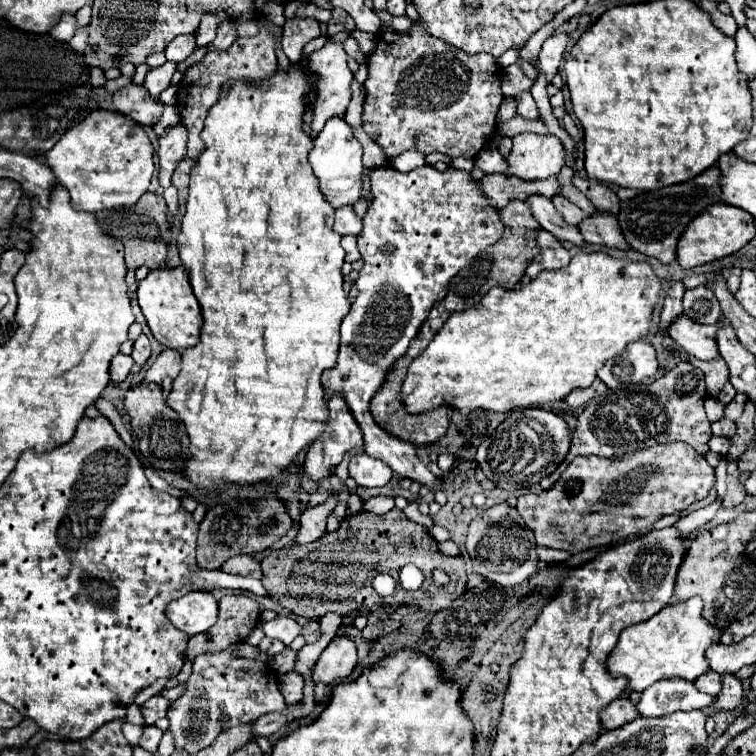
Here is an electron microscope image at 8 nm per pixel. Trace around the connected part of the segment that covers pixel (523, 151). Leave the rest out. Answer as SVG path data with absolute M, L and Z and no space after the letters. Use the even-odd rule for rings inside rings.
M520 133L512 137L512 149L506 159L508 169L504 175L508 177L518 177L524 181L534 181L534 179L546 179L550 175L560 173L564 167L564 147L556 135L536 135L536 133Z

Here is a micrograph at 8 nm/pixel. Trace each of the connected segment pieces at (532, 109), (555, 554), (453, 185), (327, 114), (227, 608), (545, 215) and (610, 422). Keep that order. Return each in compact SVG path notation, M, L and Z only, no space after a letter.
M522 91L516 95L516 113L524 119L538 119L538 107L536 107L530 91Z
M536 547L536 553L538 553L540 561L544 561L544 563L562 563L570 557L566 551L554 551L554 549L546 549L546 547Z
M424 165L410 173L400 173L392 167L378 167L372 169L370 181L374 201L368 207L368 213L364 217L364 229L358 235L358 249L364 259L364 267L360 271L360 277L356 279L358 297L354 299L350 313L342 321L342 343L338 353L338 365L334 369L324 371L322 387L326 393L344 397L350 413L354 415L356 423L364 433L364 451L370 457L384 461L400 477L418 481L420 485L426 485L432 493L436 493L444 491L442 479L438 479L434 473L428 471L428 467L418 459L416 447L412 443L392 437L376 425L368 409L370 399L386 381L390 367L408 351L410 341L418 335L434 303L446 297L450 279L462 267L472 263L472 259L480 251L494 245L502 237L504 223L500 219L500 211L488 203L484 191L480 189L480 183L468 171L448 167L444 173L440 173L432 165Z
M328 41L320 51L314 51L310 57L308 57L308 65L306 65L306 71L314 77L314 87L316 87L316 101L312 105L312 111L314 111L314 119L310 123L312 127L312 133L320 133L324 123L332 117L344 117L346 113L346 107L350 103L350 83L354 79L352 71L348 69L348 63L346 63L348 55L342 47L342 43L334 43L334 41Z
M224 595L218 601L218 621L216 621L216 625L212 625L212 629L208 629L208 633L200 633L200 635L188 639L188 649L186 649L188 659L194 659L196 655L206 653L206 651L222 651L232 643L244 641L250 635L250 631L256 627L258 615L260 615L260 609L258 609L256 599L252 599L248 595Z
M530 195L530 197L526 199L526 203L532 207L532 213L534 213L536 221L538 221L546 231L550 231L558 241L568 241L568 243L578 245L578 247L586 245L580 229L574 227L574 225L568 225L568 223L560 217L560 213L556 211L556 207L552 205L550 199L540 197L540 195Z
M678 363L672 371L652 383L638 383L616 391L608 389L604 395L594 397L580 413L566 463L578 455L612 459L628 451L648 449L650 445L670 441L684 441L704 455L708 451L708 437L712 435L710 421L704 415L706 395L704 373L690 363Z

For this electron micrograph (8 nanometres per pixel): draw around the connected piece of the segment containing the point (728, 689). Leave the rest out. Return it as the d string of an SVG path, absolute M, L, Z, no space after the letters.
M722 675L724 683L722 683L721 693L717 696L715 704L704 707L704 715L714 715L716 711L734 711L738 707L742 707L742 699L744 699L744 689L742 689L742 681L736 679L734 675Z

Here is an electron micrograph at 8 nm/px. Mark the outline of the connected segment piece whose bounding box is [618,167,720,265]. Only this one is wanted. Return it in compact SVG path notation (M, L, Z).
M710 167L686 183L662 187L658 191L646 191L646 193L636 195L634 199L622 201L618 221L620 221L622 233L624 233L626 241L630 243L630 247L648 257L658 259L664 265L672 263L676 259L676 243L678 243L682 231L686 229L686 225L696 215L700 215L706 207L720 201L718 199L718 195L720 195L718 179L720 179L720 171L716 167Z

